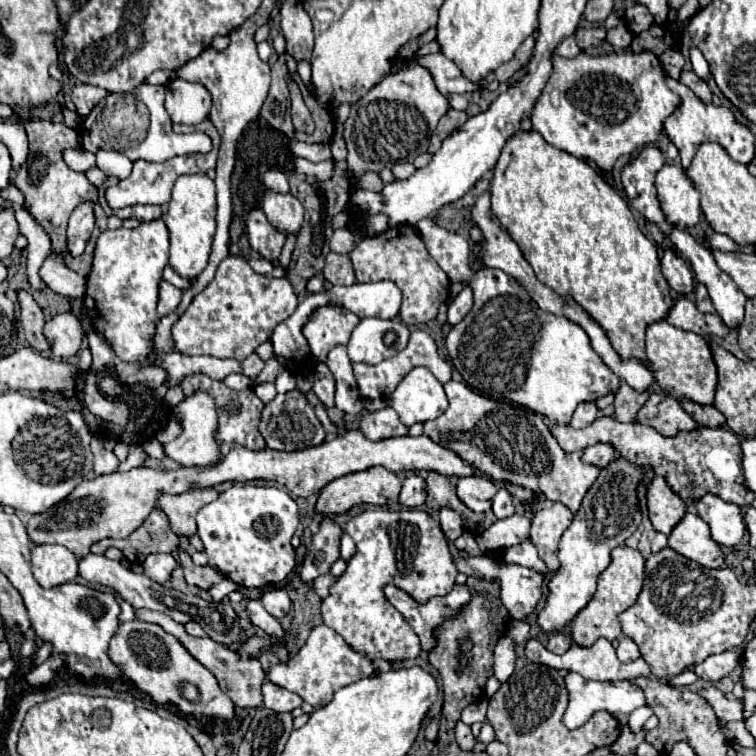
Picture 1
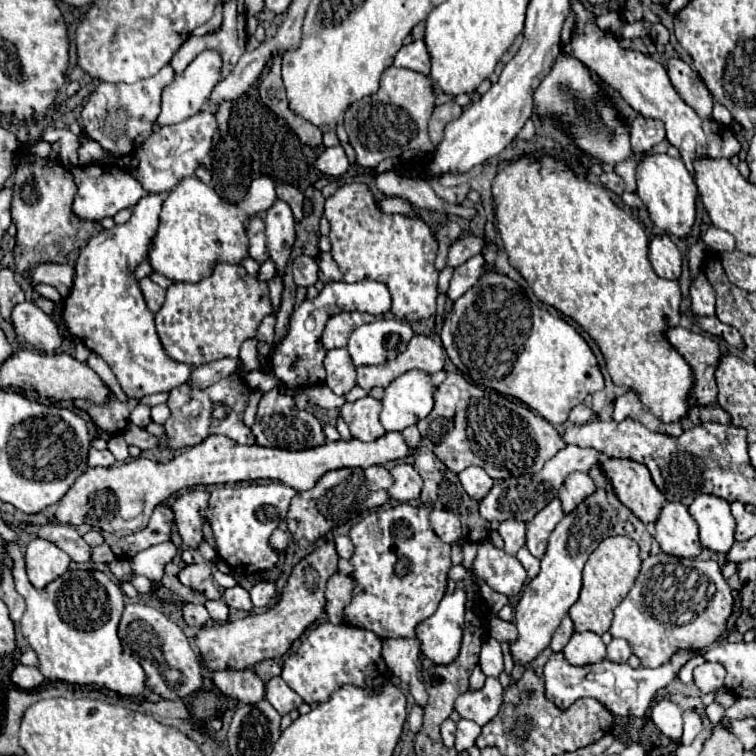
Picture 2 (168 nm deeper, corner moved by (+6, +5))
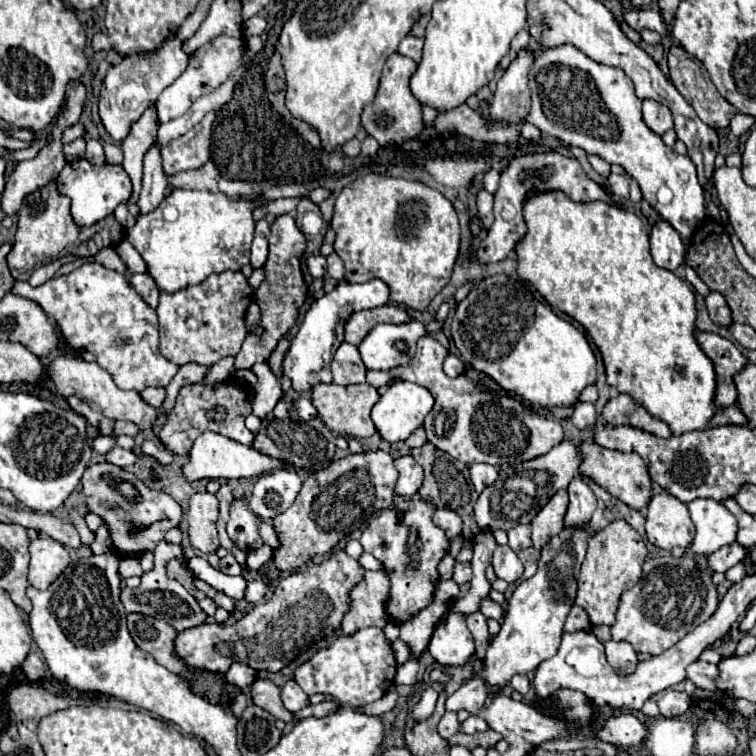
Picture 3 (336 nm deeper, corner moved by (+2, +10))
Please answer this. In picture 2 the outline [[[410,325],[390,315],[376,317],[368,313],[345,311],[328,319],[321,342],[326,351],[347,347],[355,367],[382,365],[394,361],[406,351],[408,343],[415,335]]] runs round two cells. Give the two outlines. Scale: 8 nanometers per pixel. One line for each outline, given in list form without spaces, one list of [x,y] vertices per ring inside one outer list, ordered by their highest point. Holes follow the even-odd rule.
[[[340,312],[328,319],[321,342],[326,351],[335,348],[347,347],[349,338],[359,326],[375,322],[377,317],[362,312]]]
[[[393,316],[377,317],[375,322],[353,330],[347,345],[355,367],[382,365],[406,351],[414,337],[411,324]]]

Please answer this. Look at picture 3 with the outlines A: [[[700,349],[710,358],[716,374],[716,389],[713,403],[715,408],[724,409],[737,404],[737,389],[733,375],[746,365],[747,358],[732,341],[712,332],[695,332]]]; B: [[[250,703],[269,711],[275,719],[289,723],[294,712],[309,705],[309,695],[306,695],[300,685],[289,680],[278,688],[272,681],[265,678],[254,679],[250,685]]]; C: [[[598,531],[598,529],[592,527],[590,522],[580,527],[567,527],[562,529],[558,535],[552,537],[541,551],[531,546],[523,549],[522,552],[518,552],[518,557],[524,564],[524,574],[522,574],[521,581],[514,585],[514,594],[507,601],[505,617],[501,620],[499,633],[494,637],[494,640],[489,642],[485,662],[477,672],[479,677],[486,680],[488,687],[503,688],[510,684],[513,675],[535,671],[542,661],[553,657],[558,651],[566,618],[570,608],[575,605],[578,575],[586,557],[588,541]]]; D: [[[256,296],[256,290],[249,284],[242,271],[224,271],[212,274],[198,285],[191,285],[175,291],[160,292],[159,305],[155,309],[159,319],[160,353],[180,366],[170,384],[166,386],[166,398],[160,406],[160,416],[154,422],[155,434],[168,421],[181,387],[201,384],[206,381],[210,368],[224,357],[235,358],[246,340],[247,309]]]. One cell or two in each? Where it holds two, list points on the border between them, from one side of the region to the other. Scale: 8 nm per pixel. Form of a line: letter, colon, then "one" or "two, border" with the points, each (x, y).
A: one
B: two, border (280, 688), (279, 696), (281, 703), (292, 714)
C: two, border (541, 551), (535, 572), (528, 578), (521, 580)
D: two, border (180, 366), (184, 363), (208, 364), (210, 366)

